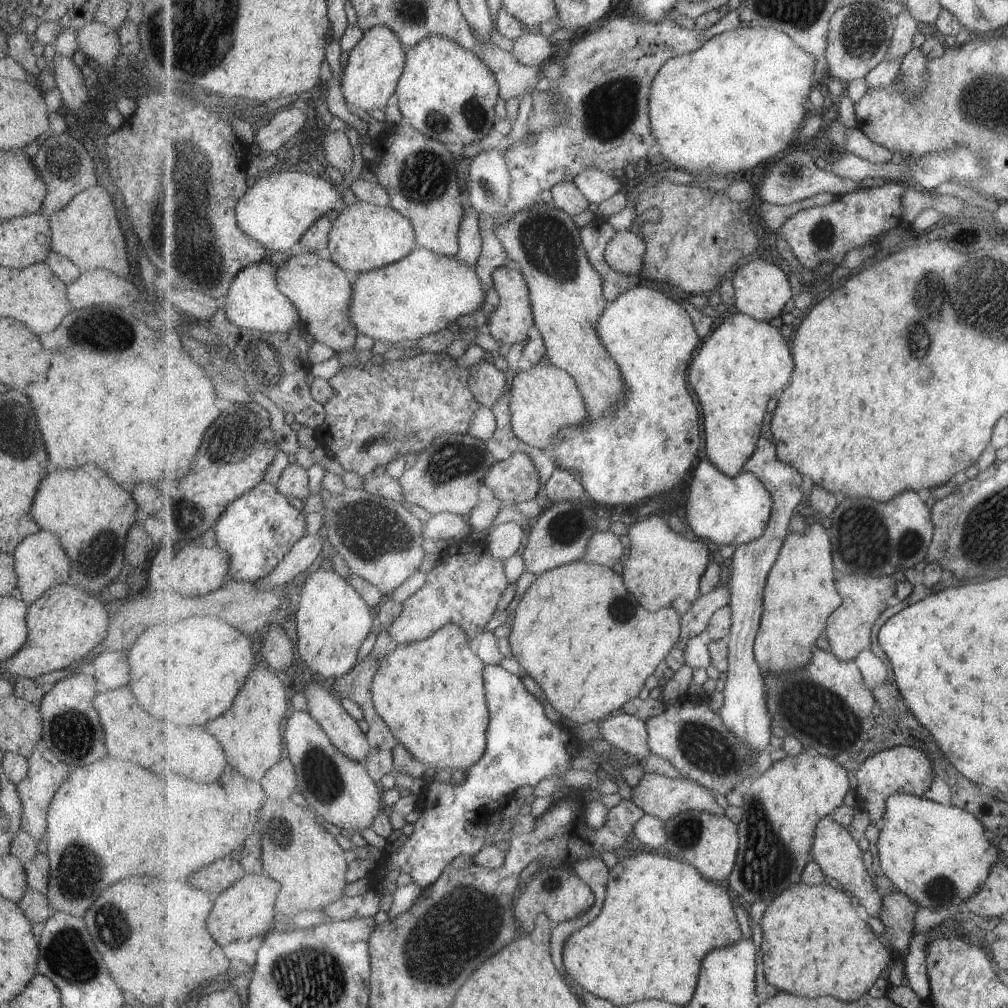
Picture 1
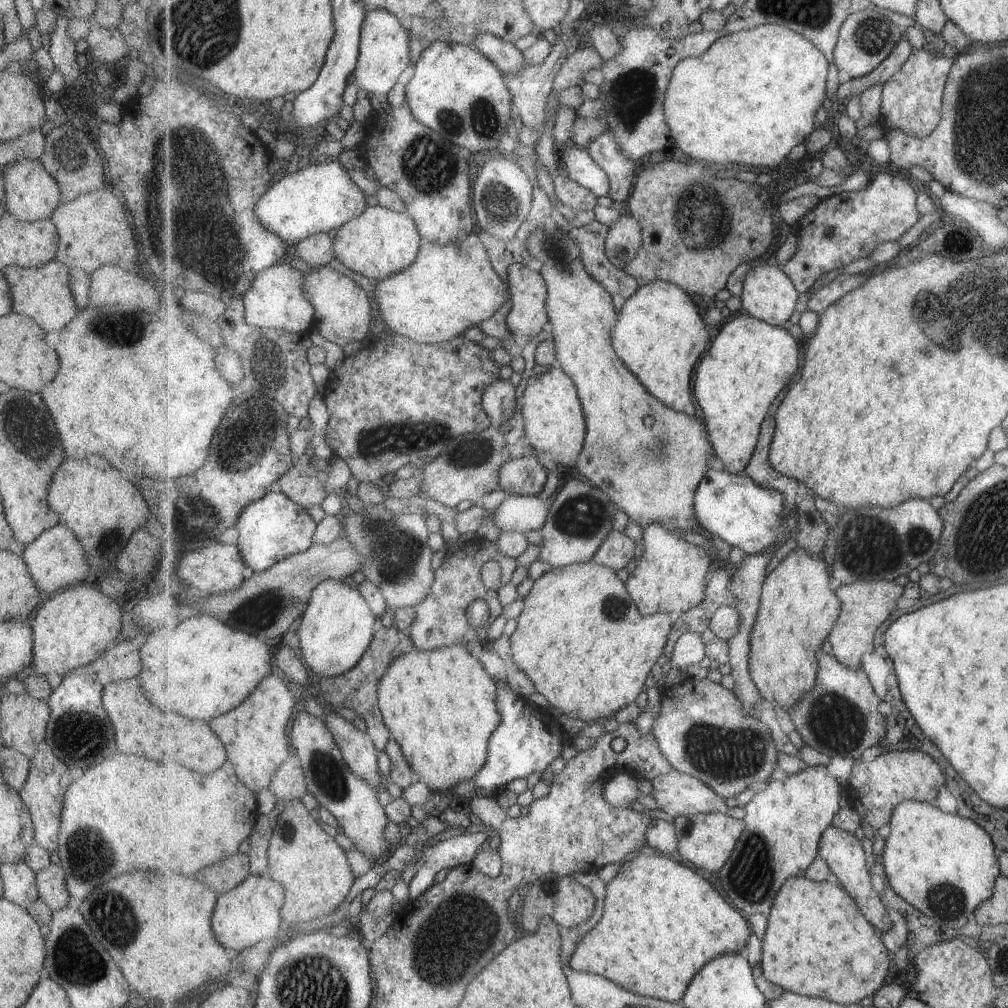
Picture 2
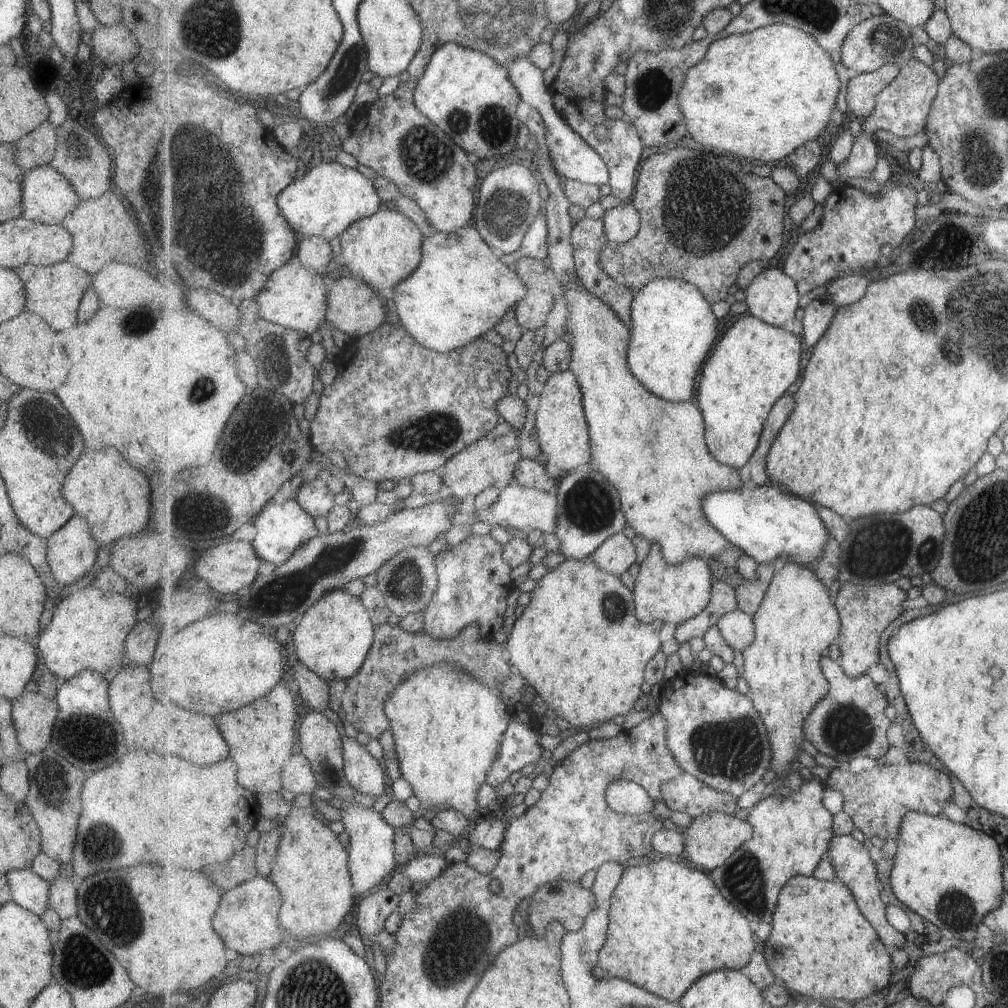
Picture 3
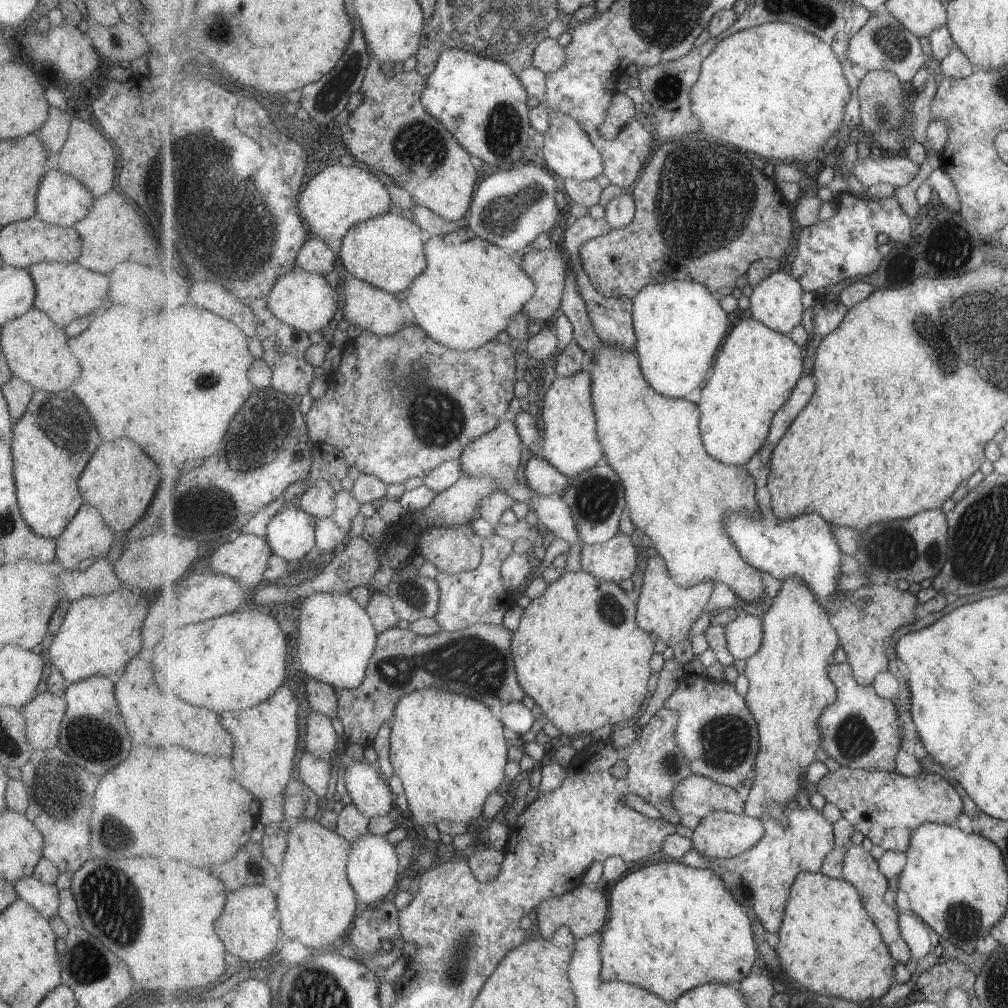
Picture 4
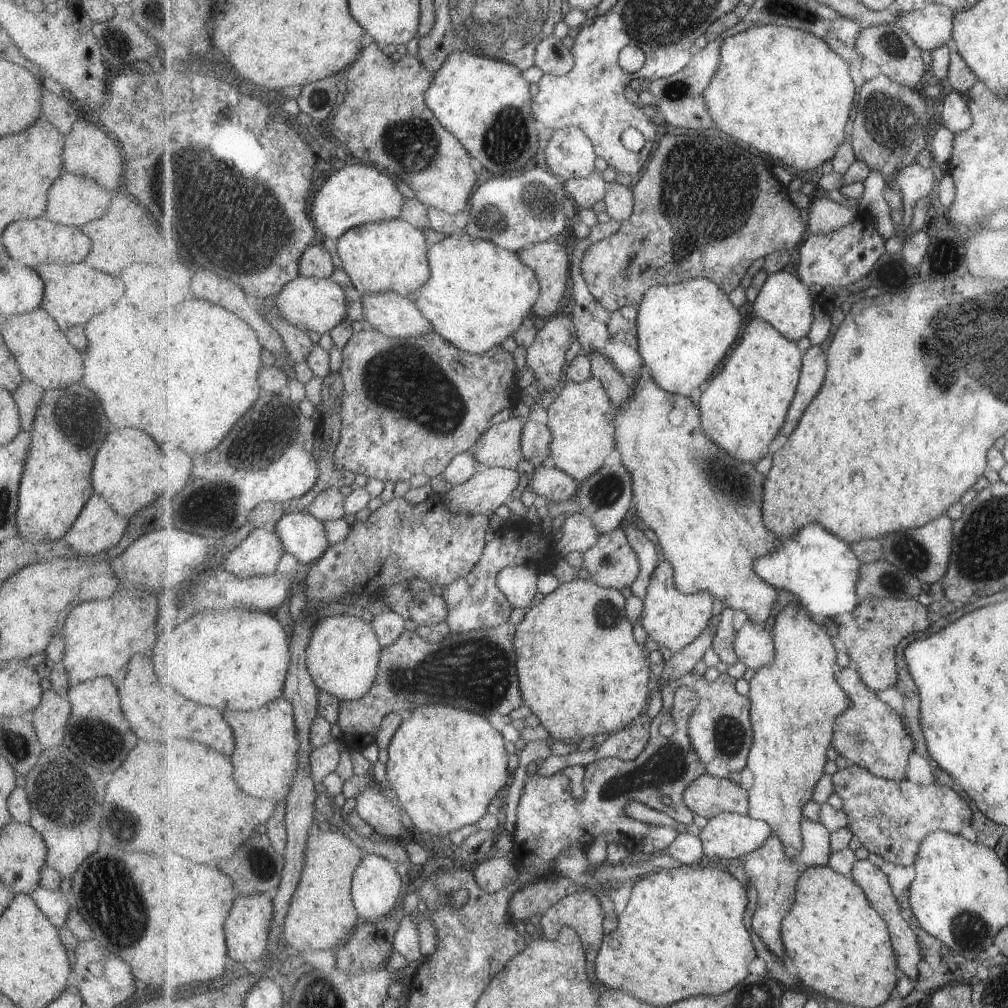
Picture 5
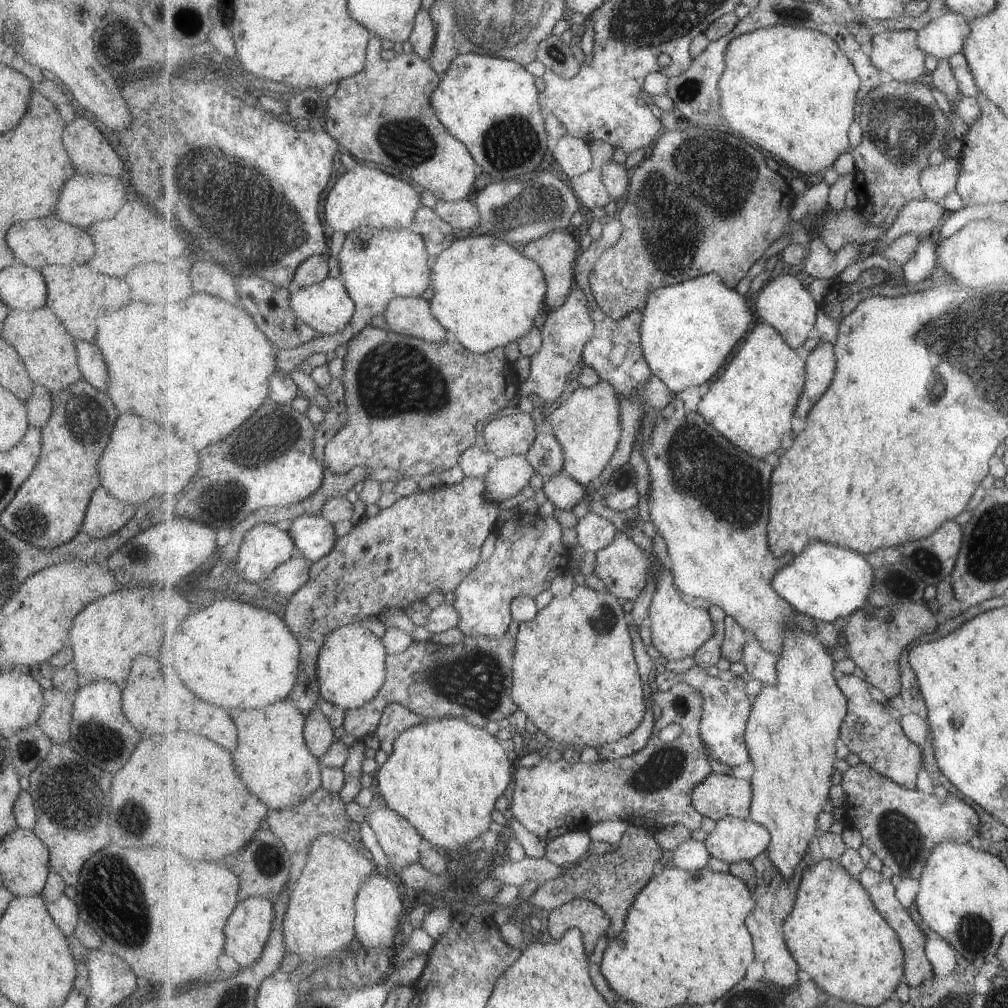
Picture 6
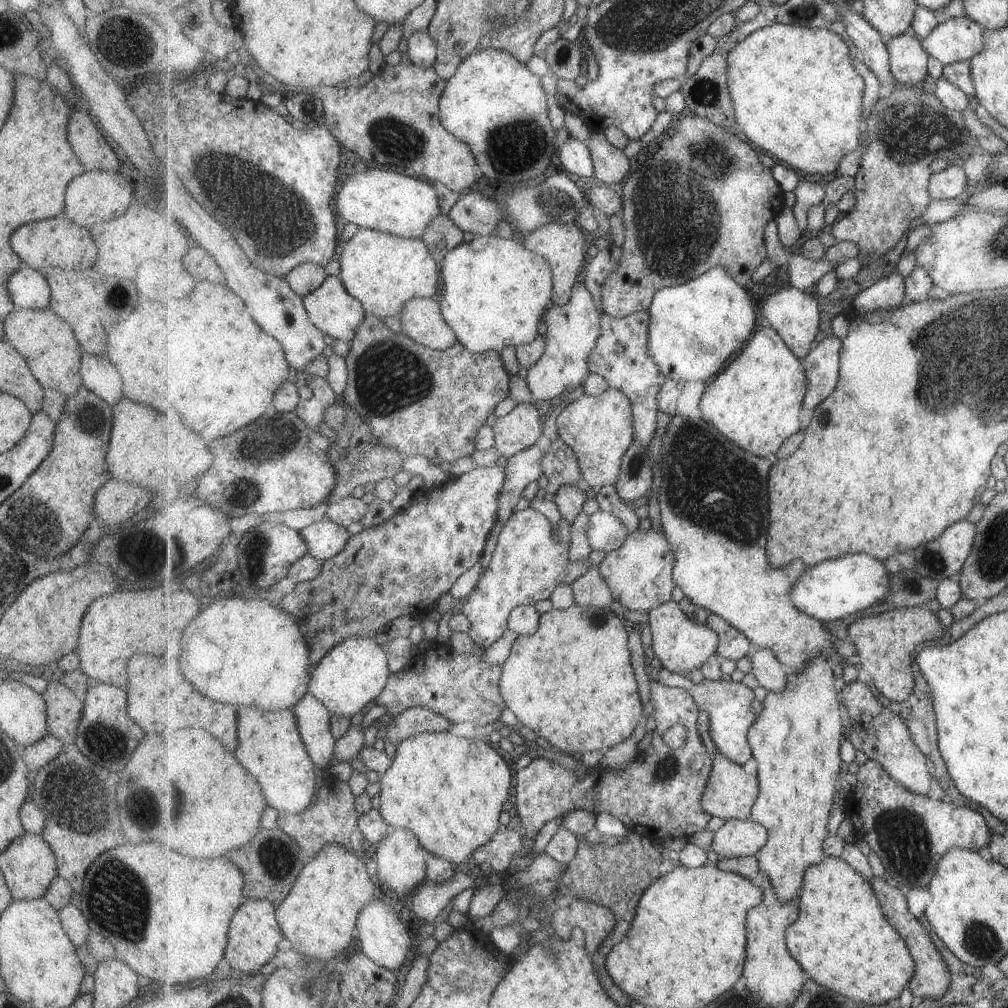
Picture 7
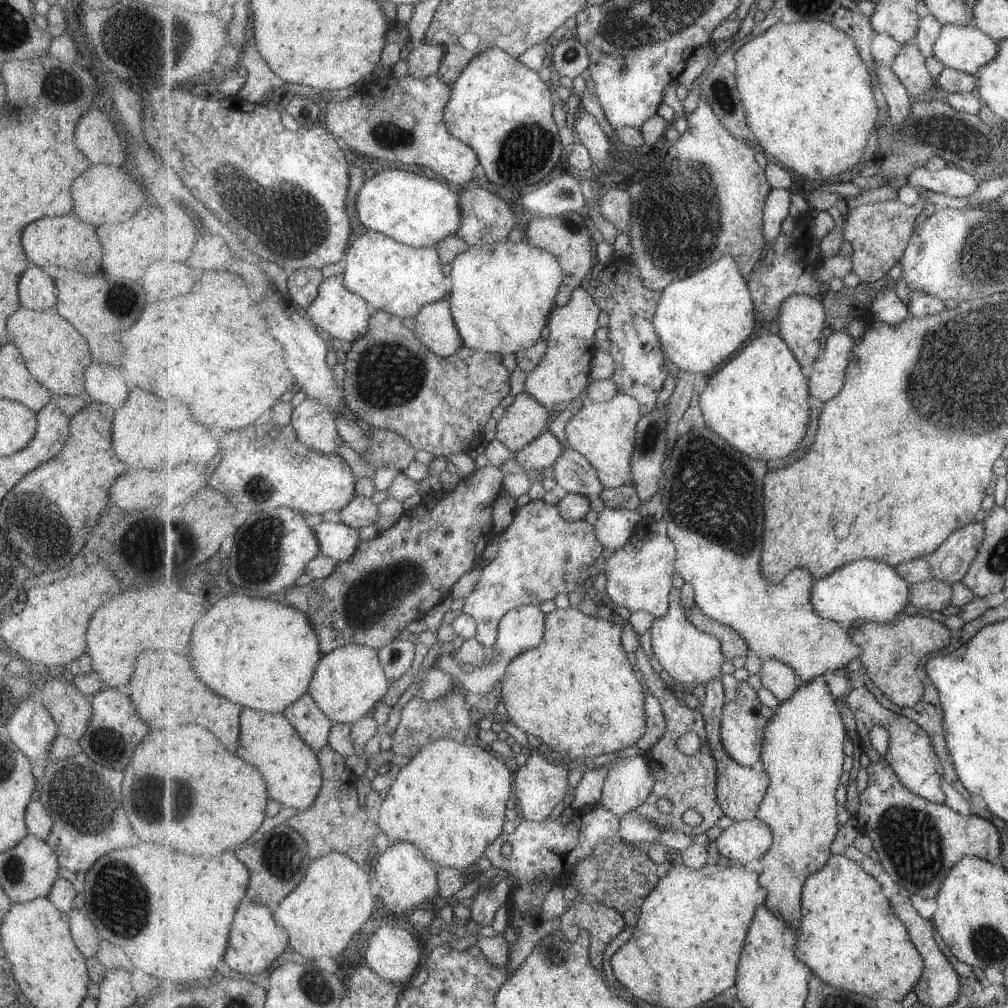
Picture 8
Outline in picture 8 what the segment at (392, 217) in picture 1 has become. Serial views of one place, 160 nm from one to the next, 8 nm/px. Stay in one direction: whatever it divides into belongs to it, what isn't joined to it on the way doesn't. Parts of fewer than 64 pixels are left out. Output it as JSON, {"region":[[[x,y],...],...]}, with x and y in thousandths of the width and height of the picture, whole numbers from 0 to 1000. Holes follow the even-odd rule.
{"region":[[[365,227],[348,242],[341,260],[339,275],[343,286],[358,294],[370,309],[413,315],[422,302],[439,299],[443,294],[438,282],[441,278],[440,261],[432,245],[405,244],[384,232]]]}

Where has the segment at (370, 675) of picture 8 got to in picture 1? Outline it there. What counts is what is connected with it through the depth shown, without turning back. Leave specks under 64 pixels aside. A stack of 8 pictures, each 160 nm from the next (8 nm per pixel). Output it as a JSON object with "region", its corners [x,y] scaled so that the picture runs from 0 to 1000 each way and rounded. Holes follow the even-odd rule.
{"region":[[[313,562],[304,568],[297,593],[297,601],[293,605],[291,618],[295,626],[296,647],[302,657],[311,665],[313,671],[334,675],[354,659],[356,645],[364,631],[375,619],[372,616],[372,606],[359,592],[359,589],[347,578],[338,573],[332,566],[322,565]]]}

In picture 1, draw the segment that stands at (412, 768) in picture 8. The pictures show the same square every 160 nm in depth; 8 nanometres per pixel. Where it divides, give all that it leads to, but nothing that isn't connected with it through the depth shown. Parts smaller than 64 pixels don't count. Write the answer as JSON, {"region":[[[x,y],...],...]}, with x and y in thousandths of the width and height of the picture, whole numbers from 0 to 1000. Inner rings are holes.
{"region":[[[445,618],[438,623],[438,626],[429,629],[426,633],[419,636],[412,636],[411,638],[402,638],[397,640],[389,639],[385,647],[378,654],[376,665],[371,671],[369,679],[369,687],[371,688],[371,695],[374,706],[382,713],[386,722],[392,728],[396,738],[402,739],[402,742],[424,761],[437,762],[457,762],[463,766],[465,761],[469,761],[482,745],[482,726],[486,720],[486,704],[484,702],[484,694],[482,691],[482,681],[480,679],[480,665],[482,663],[481,657],[467,645],[465,636],[467,631],[460,626],[454,619]]]}

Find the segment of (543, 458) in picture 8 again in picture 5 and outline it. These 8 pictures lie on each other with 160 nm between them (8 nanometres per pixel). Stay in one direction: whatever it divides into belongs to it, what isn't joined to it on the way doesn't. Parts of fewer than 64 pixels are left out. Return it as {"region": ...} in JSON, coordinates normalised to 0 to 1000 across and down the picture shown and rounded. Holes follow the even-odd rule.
{"region":[[[479,463],[463,478],[451,481],[438,490],[439,496],[452,508],[460,511],[487,512],[503,498],[509,486],[515,482],[517,470],[503,463]]]}

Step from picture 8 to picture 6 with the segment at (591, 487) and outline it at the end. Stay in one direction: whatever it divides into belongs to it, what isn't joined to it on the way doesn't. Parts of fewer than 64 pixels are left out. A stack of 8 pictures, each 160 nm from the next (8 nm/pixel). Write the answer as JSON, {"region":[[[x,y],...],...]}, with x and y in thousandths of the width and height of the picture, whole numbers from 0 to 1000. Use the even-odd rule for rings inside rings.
{"region":[[[535,429],[530,442],[522,448],[525,458],[541,476],[555,470],[560,465],[560,448],[558,440],[550,430]]]}

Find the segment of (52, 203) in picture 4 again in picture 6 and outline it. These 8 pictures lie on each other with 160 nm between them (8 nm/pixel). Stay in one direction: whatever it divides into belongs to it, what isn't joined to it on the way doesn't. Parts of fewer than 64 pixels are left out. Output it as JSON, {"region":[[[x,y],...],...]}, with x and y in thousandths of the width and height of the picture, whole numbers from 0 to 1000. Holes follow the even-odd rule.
{"region":[[[74,171],[64,180],[64,185],[61,187],[59,200],[57,200],[57,206],[53,211],[57,212],[56,215],[63,220],[85,227],[94,220],[114,214],[114,211],[128,195],[124,187],[122,182],[114,176],[87,174],[86,172],[80,174]]]}

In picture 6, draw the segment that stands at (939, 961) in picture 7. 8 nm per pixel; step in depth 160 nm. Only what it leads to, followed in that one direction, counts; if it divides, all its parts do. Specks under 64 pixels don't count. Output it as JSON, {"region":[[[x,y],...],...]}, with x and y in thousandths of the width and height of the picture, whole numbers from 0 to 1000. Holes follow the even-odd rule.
{"region":[[[858,862],[852,869],[854,875],[863,885],[864,891],[867,893],[872,905],[879,910],[880,915],[891,925],[895,938],[898,942],[899,950],[899,973],[906,979],[912,981],[923,970],[927,972],[927,960],[924,956],[923,949],[919,945],[919,937],[923,926],[918,920],[904,911],[904,907],[898,901],[898,898],[891,892],[889,888],[889,879],[885,872],[878,871],[874,865]]]}

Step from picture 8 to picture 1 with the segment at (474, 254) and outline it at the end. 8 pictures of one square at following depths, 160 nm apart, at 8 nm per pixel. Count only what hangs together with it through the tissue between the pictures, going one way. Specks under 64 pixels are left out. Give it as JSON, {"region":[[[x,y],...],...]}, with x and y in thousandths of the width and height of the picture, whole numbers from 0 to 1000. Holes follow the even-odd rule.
{"region":[[[422,245],[412,246],[406,254],[383,265],[357,271],[350,284],[351,294],[345,307],[347,318],[355,329],[370,337],[388,340],[414,337],[430,329],[438,329],[456,314],[469,313],[482,300],[483,286],[476,277],[472,264],[460,261],[450,254],[436,253]]]}

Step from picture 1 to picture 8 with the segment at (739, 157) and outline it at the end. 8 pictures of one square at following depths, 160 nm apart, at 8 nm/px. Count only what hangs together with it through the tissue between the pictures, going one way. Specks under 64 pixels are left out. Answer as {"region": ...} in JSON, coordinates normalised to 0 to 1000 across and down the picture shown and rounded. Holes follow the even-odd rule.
{"region":[[[787,22],[772,23],[765,26],[758,34],[751,36],[748,40],[741,42],[730,56],[732,62],[731,67],[731,83],[733,93],[735,94],[737,105],[739,105],[739,113],[741,113],[741,121],[743,127],[748,131],[749,140],[758,148],[759,153],[769,156],[775,162],[805,179],[814,179],[818,182],[825,175],[830,175],[834,171],[840,171],[846,166],[851,166],[855,161],[854,155],[858,151],[858,145],[862,142],[862,133],[870,126],[870,117],[872,117],[872,105],[868,99],[866,91],[866,76],[860,67],[860,63],[856,61],[852,52],[851,44],[836,32],[836,30],[822,24],[822,22]]]}

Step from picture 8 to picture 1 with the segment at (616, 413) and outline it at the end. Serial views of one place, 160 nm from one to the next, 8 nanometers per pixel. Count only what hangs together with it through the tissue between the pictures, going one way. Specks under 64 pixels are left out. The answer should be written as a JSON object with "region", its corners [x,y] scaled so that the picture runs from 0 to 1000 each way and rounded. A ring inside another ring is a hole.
{"region":[[[533,361],[523,369],[513,370],[508,381],[506,404],[508,422],[514,434],[537,446],[545,446],[550,434],[560,424],[575,422],[583,415],[583,405],[573,378],[565,369],[549,361]]]}

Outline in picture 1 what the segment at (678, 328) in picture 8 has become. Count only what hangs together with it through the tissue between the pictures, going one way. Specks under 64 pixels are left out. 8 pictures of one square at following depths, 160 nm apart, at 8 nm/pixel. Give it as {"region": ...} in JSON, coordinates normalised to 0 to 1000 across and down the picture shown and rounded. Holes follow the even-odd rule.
{"region":[[[634,282],[618,290],[612,298],[604,300],[594,316],[593,330],[598,341],[617,365],[623,387],[613,398],[611,409],[606,414],[591,418],[580,417],[575,422],[560,424],[545,443],[551,461],[566,464],[576,470],[574,475],[585,494],[594,502],[603,505],[612,500],[632,500],[644,492],[668,486],[678,478],[684,464],[690,461],[689,454],[695,446],[695,411],[684,389],[682,365],[688,349],[691,347],[693,334],[684,310],[668,296],[661,294],[655,285],[648,287]]]}

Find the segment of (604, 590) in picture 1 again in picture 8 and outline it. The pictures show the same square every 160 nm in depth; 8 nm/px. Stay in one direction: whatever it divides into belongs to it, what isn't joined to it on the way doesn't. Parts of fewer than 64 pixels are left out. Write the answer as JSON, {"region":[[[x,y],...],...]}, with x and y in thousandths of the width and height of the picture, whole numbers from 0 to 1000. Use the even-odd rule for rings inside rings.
{"region":[[[565,602],[563,605],[551,604],[549,607],[542,609],[541,611],[541,632],[533,643],[527,643],[523,647],[517,647],[513,653],[509,653],[503,661],[500,675],[498,676],[498,695],[504,706],[503,712],[509,717],[514,724],[521,724],[523,728],[529,728],[533,732],[537,733],[539,737],[544,739],[549,747],[550,751],[558,750],[561,754],[576,756],[579,752],[586,751],[589,753],[596,748],[604,748],[616,746],[628,738],[632,739],[632,736],[642,726],[642,708],[640,701],[640,683],[638,679],[634,677],[630,665],[628,665],[628,659],[624,657],[624,649],[622,645],[618,643],[618,620],[613,619],[608,615],[598,615],[590,611],[584,611],[580,607],[576,607],[573,602]]]}

